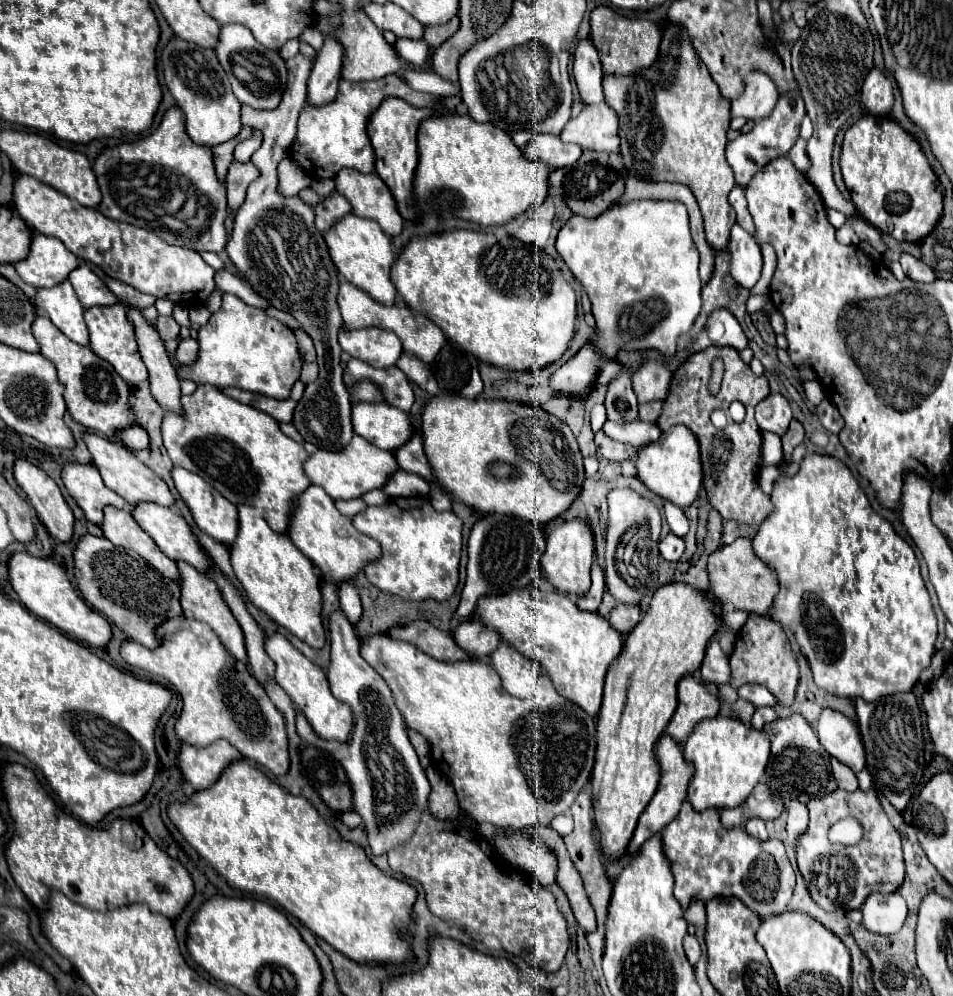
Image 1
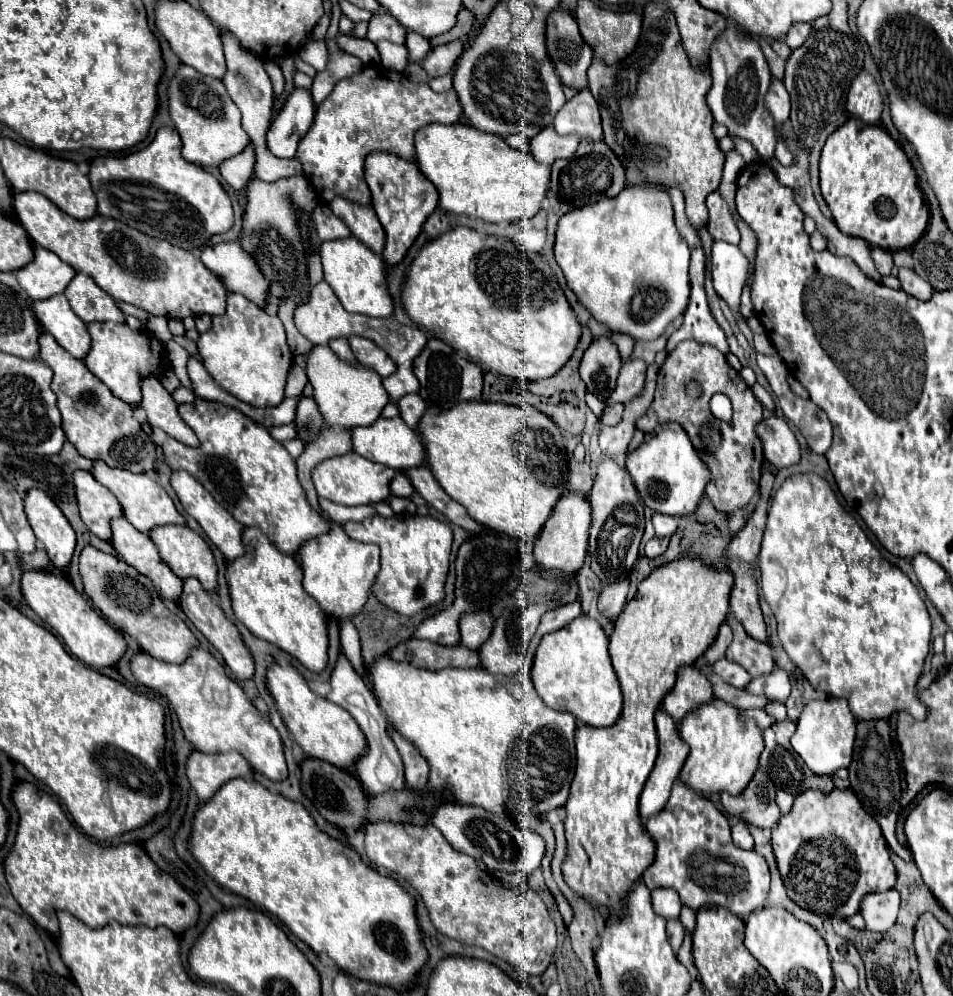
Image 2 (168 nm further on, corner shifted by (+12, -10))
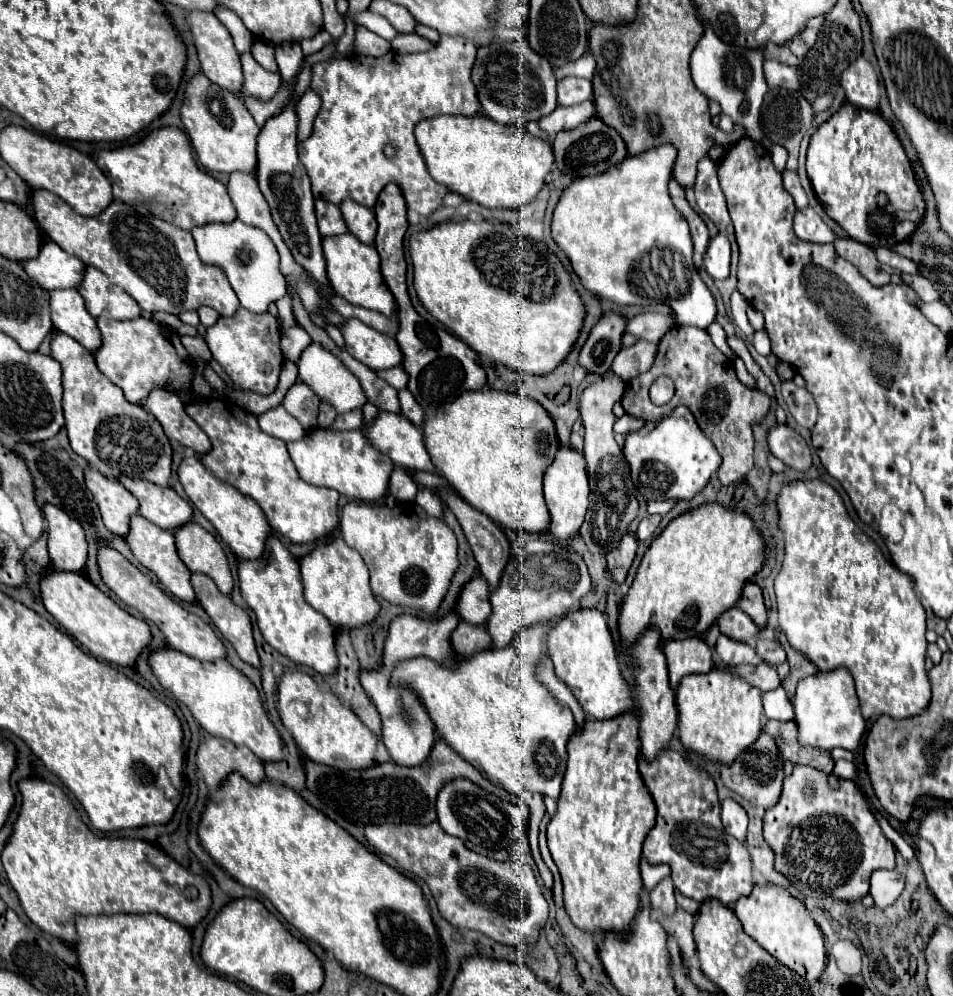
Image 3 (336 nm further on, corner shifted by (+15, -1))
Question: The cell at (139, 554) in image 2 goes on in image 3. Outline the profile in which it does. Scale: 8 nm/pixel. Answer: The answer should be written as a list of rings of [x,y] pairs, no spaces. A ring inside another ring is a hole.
[[[136,514],[136,516],[132,516],[130,534],[126,536],[126,542],[130,544],[130,550],[138,558],[138,562],[142,566],[146,566],[150,572],[154,572],[154,576],[160,580],[160,584],[170,594],[174,594],[176,598],[180,598],[184,602],[196,602],[196,594],[194,594],[194,588],[190,584],[192,572],[184,566],[184,562],[178,556],[176,540],[174,540],[174,534],[172,532],[166,532],[166,530],[158,528],[156,524],[152,524],[152,522],[148,522],[148,520],[144,520],[142,516]]]

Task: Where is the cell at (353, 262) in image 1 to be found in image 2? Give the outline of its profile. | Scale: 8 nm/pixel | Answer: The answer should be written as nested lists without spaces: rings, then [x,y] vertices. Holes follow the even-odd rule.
[[[343,237],[335,241],[321,243],[321,261],[325,281],[333,287],[335,295],[349,313],[361,313],[367,317],[389,317],[393,313],[393,303],[385,285],[385,263],[357,237]]]

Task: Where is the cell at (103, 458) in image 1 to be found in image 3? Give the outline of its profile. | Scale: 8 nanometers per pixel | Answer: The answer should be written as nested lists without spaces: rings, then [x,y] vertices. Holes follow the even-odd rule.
[[[124,476],[120,480],[140,502],[140,514],[160,526],[162,530],[174,532],[180,526],[192,522],[192,508],[172,488],[160,488],[148,480],[132,480]]]

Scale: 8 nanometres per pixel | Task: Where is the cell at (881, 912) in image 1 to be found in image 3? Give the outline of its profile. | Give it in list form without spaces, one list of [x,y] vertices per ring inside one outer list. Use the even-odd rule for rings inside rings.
[[[876,870],[870,878],[872,888],[870,894],[874,896],[874,906],[886,908],[898,900],[904,890],[904,876],[898,870]]]

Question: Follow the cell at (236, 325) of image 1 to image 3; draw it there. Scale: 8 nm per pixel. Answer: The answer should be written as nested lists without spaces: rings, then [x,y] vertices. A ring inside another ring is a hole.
[[[238,308],[236,314],[230,318],[220,316],[218,322],[208,328],[204,340],[214,360],[224,368],[224,372],[232,378],[236,386],[240,386],[242,390],[256,392],[256,394],[274,392],[284,356],[278,346],[280,326],[272,314],[268,312],[254,314],[254,312],[248,312],[246,308]]]

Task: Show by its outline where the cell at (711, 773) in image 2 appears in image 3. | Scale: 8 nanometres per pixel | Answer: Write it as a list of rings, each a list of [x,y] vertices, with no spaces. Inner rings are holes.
[[[718,666],[706,674],[684,676],[676,688],[676,704],[682,744],[722,764],[732,764],[732,760],[756,740],[764,724],[764,712],[760,708],[762,692],[738,674]]]

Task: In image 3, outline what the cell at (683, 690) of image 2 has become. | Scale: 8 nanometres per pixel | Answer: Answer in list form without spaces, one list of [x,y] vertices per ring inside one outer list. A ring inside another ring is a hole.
[[[694,636],[688,640],[666,640],[664,654],[668,658],[670,670],[670,686],[676,688],[684,674],[704,674],[714,668],[712,652],[706,646],[702,636]]]

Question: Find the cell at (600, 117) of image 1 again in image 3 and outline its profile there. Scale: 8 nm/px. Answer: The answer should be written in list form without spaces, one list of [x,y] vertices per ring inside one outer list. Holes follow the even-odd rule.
[[[562,78],[556,84],[558,92],[558,104],[568,106],[568,104],[580,104],[584,100],[592,98],[592,84],[582,78]]]

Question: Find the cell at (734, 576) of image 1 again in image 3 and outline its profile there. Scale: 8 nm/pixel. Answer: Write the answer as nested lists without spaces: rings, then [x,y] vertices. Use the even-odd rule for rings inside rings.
[[[748,582],[744,586],[744,592],[742,592],[738,606],[756,622],[758,628],[766,626],[768,616],[766,616],[766,606],[764,606],[764,596],[762,596],[762,590],[760,590],[758,584]]]

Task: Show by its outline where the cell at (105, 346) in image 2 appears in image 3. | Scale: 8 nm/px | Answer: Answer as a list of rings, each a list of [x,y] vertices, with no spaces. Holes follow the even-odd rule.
[[[98,318],[98,328],[102,332],[102,346],[94,354],[96,364],[106,378],[122,388],[128,402],[144,404],[142,400],[146,400],[154,388],[162,388],[168,392],[190,390],[194,362],[182,346],[180,336],[172,328],[148,318],[126,322]]]

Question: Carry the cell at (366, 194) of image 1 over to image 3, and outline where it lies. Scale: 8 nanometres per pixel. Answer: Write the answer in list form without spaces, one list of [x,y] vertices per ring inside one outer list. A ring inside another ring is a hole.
[[[342,200],[340,204],[342,218],[348,226],[348,230],[364,244],[372,246],[374,244],[374,234],[376,234],[376,218],[374,212],[362,204],[356,204],[354,200]]]

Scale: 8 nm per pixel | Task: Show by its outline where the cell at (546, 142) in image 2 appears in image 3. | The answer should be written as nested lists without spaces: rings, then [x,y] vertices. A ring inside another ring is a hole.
[[[586,100],[586,102],[574,104],[574,106],[556,106],[556,110],[550,112],[548,116],[540,118],[538,124],[544,132],[558,134],[562,130],[572,130],[572,128],[584,124],[594,112],[596,112],[594,100]]]

